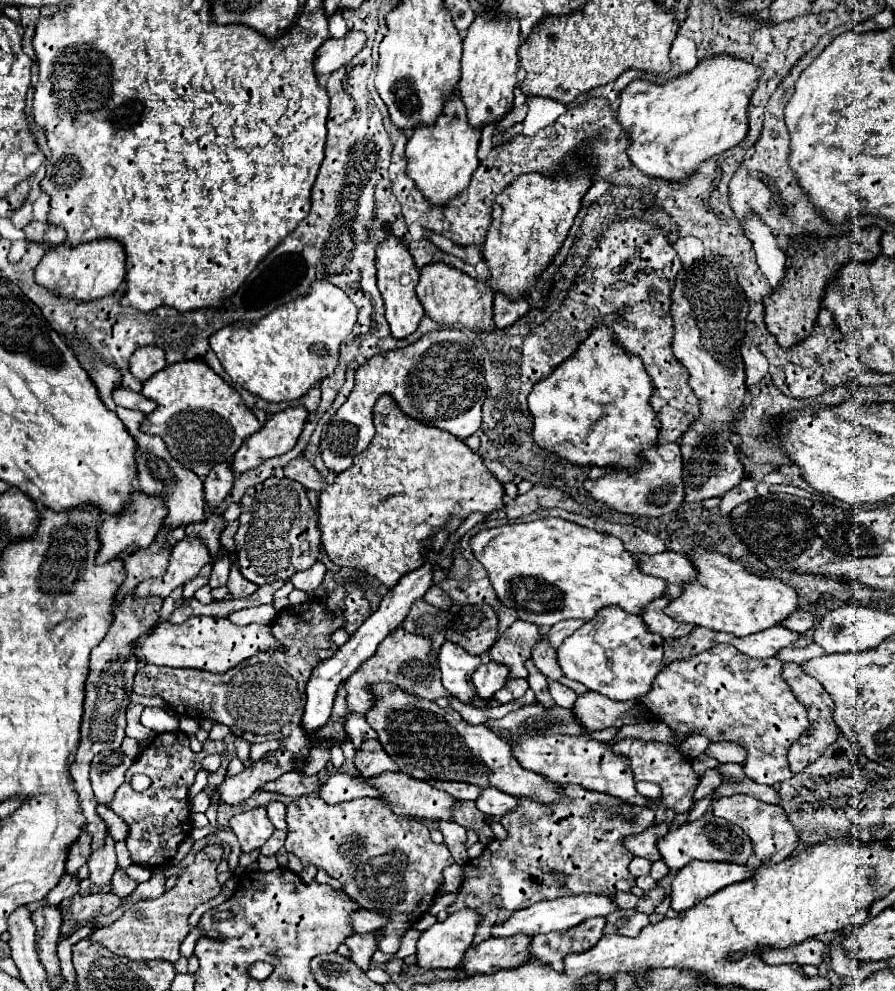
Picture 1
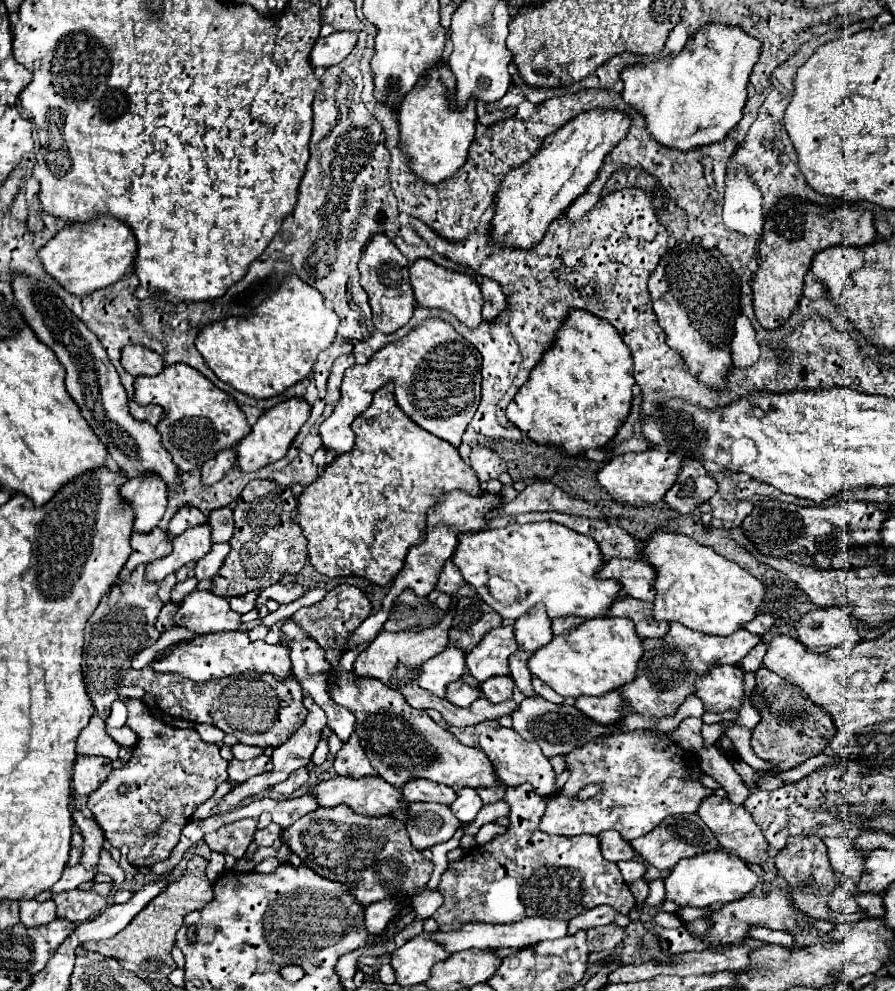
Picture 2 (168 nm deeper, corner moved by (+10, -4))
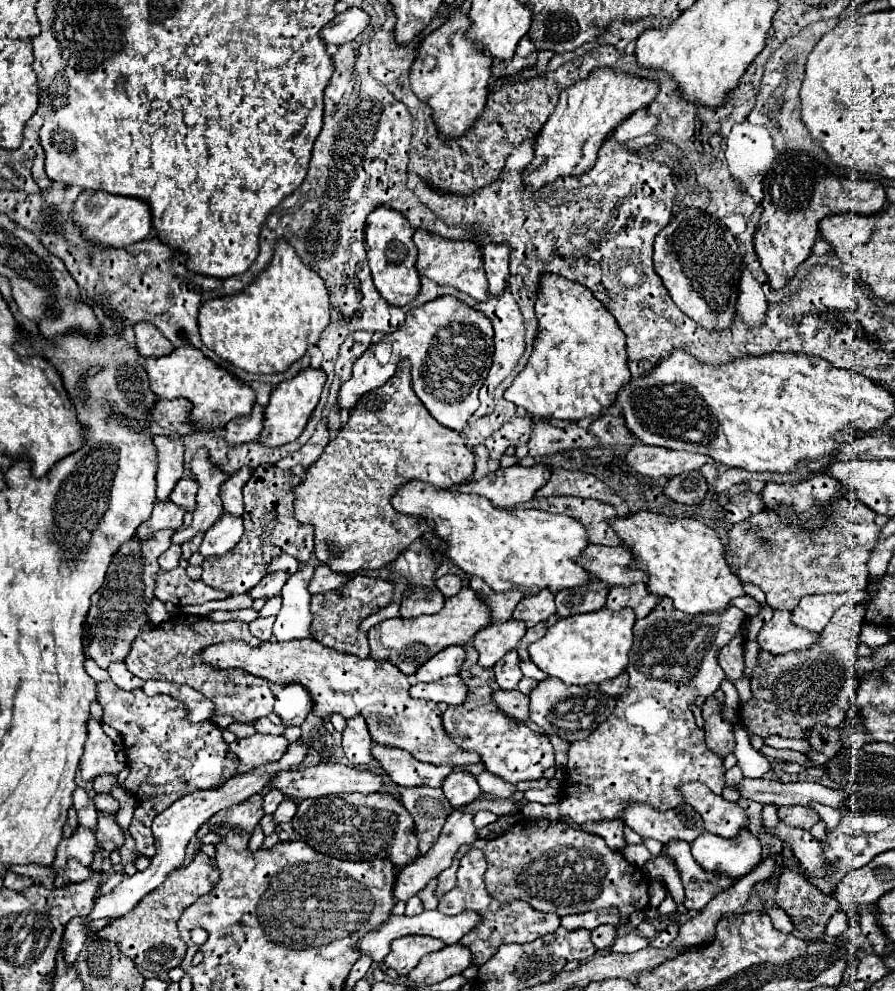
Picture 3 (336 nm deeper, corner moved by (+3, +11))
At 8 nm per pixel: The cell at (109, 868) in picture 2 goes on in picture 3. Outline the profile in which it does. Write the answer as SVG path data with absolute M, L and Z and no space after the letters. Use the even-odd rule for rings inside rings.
M103 811L97 813L97 843L105 843L105 841L113 841L117 847L123 845L125 837L121 827L115 821L115 815L105 815Z

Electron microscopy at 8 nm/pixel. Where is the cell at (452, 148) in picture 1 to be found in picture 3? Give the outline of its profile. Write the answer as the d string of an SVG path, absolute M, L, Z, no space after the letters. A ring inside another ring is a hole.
M457 7L449 13L445 25L421 41L409 75L413 93L433 109L433 119L445 137L463 135L483 111L489 95L493 59L485 57L485 53L477 53L477 45L467 41L465 29L469 29L469 17Z

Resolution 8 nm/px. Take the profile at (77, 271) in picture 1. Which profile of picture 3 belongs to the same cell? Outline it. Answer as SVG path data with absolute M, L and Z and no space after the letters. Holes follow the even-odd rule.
M81 191L75 201L73 219L79 227L83 227L85 237L101 247L127 247L149 237L153 229L151 209L145 201L137 197L131 199L123 195L111 195L107 191Z

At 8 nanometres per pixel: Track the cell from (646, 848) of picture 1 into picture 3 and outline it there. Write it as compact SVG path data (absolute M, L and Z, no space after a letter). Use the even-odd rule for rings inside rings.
M613 819L613 821L589 821L589 825L573 825L571 821L563 821L563 823L567 823L569 827L575 827L575 829L581 829L585 833L603 837L607 841L609 849L613 849L613 851L623 851L625 849L623 821L619 821L619 819Z

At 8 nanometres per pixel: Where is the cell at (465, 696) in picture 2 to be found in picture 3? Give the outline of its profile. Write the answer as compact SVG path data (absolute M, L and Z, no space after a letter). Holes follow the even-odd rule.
M449 675L449 677L443 677L441 681L433 681L433 683L417 683L409 689L409 695L413 699L461 705L467 699L467 685L463 683L463 679L459 675Z

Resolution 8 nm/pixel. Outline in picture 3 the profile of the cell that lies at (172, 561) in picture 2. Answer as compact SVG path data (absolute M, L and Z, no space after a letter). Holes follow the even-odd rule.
M197 449L197 453L191 459L191 471L195 473L195 481L199 483L197 491L197 507L193 511L193 523L189 527L177 529L171 543L185 543L193 539L193 535L199 531L207 531L221 515L223 515L223 503L219 497L219 487L227 479L227 473L217 469L209 461L209 453L205 449Z

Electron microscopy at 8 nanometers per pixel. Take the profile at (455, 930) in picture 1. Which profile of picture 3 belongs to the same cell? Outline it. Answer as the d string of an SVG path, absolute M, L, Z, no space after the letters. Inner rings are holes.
M421 935L401 937L391 943L391 951L383 959L383 963L385 963L385 967L395 969L399 975L407 975L419 963L419 959L423 955L439 951L443 947L445 947L445 943L441 939L433 939L433 937L421 937Z

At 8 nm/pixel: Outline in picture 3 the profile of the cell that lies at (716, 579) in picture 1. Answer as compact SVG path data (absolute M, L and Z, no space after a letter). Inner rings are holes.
M637 511L637 513L633 513L633 515L627 515L627 517L613 517L613 521L609 521L611 525L613 525L613 531L617 533L617 537L621 539L621 543L631 551L631 555L633 555L633 561L631 561L631 567L633 567L633 563L635 563L635 567L637 569L641 569L641 571L645 571L647 575L649 575L649 581L647 581L647 587L649 587L649 593L655 593L655 595L659 595L659 597L669 597L671 601L673 601L673 605L679 609L679 611L685 611L685 613L691 613L691 615L697 615L697 613L713 613L713 611L725 611L727 607L729 607L729 601L733 599L733 597L739 597L739 595L743 595L743 587L741 587L741 579L731 571L731 567L725 563L725 557L723 557L723 553L721 553L721 541L719 541L719 535L717 535L717 531L715 529L711 529L711 527L707 527L707 525L703 525L703 523L699 523L699 521L695 521L695 519L679 519L679 517L667 517L667 515L661 515L661 513L651 513L651 511Z

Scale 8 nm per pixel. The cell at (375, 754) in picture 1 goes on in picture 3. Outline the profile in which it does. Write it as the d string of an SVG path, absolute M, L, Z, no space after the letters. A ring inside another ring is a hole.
M363 717L347 719L347 727L343 731L343 751L351 765L365 765L373 761L371 757L371 737Z

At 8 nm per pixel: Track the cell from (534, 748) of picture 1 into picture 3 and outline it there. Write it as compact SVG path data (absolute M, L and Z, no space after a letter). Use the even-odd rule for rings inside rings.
M467 645L467 655L465 655L459 675L469 689L469 697L465 699L463 705L447 707L447 711L443 713L445 735L453 739L461 749L475 751L481 757L481 763L485 765L489 773L509 783L541 779L543 771L555 765L553 745L549 737L533 733L527 725L507 717L497 707L497 703L491 697L491 693L499 689L495 681L495 673L493 669L485 669L477 663L477 651L473 649L473 645Z

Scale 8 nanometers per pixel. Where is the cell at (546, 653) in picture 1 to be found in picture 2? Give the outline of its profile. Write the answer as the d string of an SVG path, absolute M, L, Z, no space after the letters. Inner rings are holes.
M542 606L518 618L514 622L514 634L518 640L518 648L526 652L536 652L538 648L546 646L554 638L550 630L550 618L546 616Z

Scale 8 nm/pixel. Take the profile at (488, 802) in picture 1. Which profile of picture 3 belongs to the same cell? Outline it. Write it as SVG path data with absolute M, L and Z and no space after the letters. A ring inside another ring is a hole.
M449 773L449 777L445 779L445 785L441 785L441 789L443 789L447 801L453 803L455 807L469 805L481 793L477 779L469 773Z

